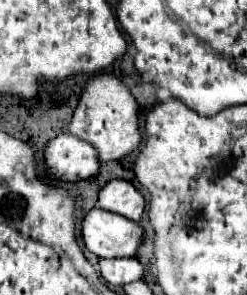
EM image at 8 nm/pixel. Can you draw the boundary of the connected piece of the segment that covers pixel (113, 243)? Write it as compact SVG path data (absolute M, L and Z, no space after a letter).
M93 208L83 220L83 240L99 258L133 258L145 242L145 230L119 214Z

